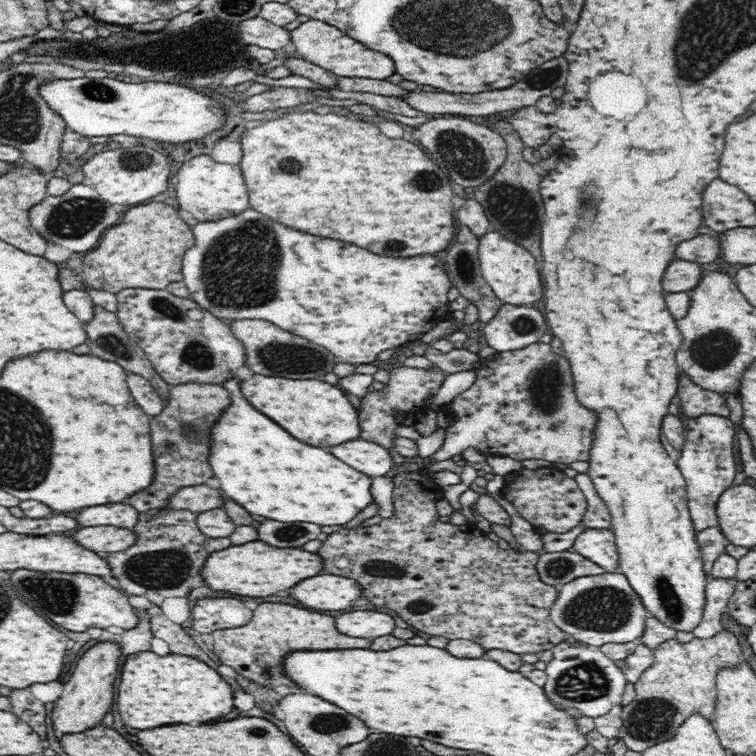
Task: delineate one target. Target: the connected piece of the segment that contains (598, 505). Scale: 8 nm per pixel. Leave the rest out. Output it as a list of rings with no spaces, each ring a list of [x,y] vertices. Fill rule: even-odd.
[[[578,473],[575,481],[586,497],[586,512],[581,520],[588,529],[611,528],[611,516],[606,503],[600,498],[592,479],[587,474]]]

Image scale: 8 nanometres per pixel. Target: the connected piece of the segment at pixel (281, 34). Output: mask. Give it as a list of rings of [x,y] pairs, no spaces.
[[[260,16],[244,20],[238,28],[240,38],[247,46],[260,46],[275,51],[291,42],[291,32],[288,29],[272,24]]]

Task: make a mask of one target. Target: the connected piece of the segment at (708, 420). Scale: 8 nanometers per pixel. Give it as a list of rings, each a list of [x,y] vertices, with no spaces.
[[[702,415],[690,419],[685,425],[685,438],[676,464],[686,481],[687,503],[696,534],[718,525],[716,514],[718,496],[732,486],[732,480],[736,476],[736,460],[732,444],[734,434],[737,432],[736,424],[720,415]]]

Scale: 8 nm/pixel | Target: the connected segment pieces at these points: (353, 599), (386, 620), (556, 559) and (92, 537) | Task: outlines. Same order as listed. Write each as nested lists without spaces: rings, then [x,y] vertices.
[[[320,573],[290,588],[290,598],[314,612],[345,611],[360,600],[362,590],[351,578]]]
[[[380,611],[346,612],[334,618],[338,633],[354,638],[375,639],[391,635],[394,618]]]
[[[568,551],[541,554],[534,567],[541,582],[556,589],[577,578],[604,573],[602,567],[588,558]]]
[[[114,526],[82,527],[71,537],[78,545],[94,553],[122,552],[130,546],[134,546],[134,542],[136,542],[136,533],[132,529],[116,528]]]

